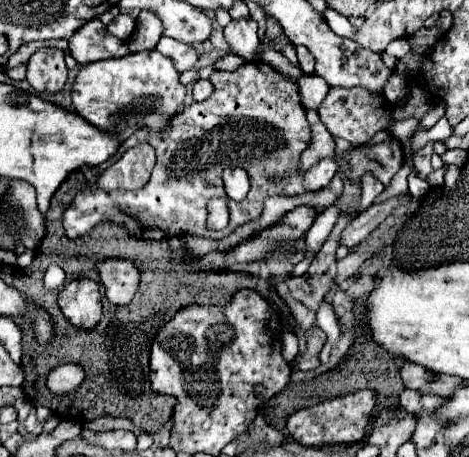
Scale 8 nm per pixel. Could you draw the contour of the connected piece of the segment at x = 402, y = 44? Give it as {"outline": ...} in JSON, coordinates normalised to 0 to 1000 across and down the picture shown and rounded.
{"outline":[[[840,85],[827,103],[823,103],[823,116],[844,125],[844,129],[857,129],[866,116],[874,112],[874,94],[866,85]]]}

